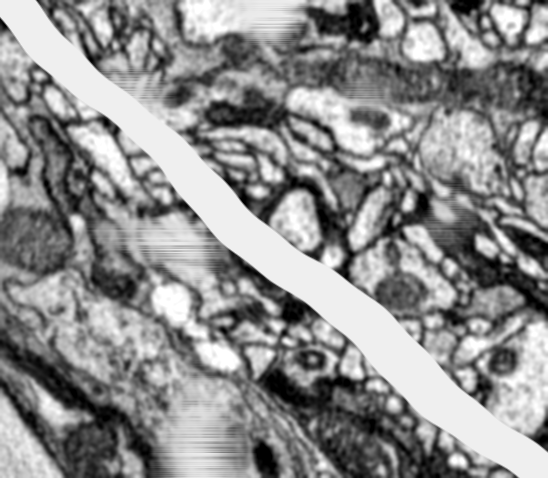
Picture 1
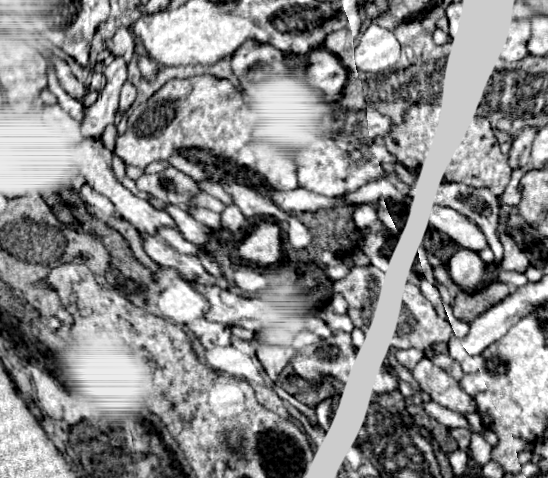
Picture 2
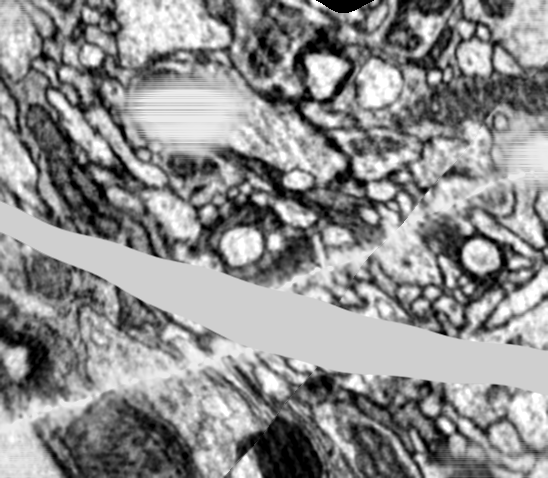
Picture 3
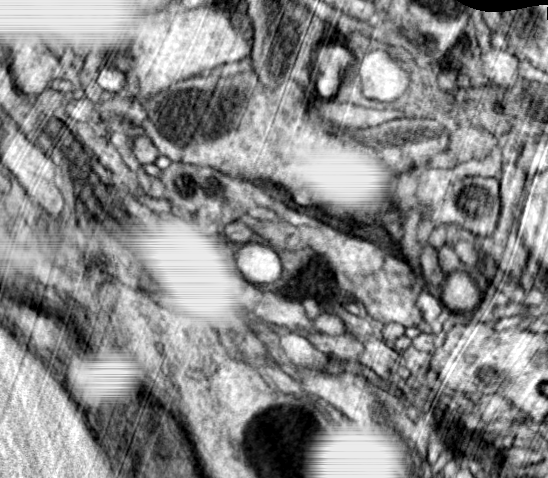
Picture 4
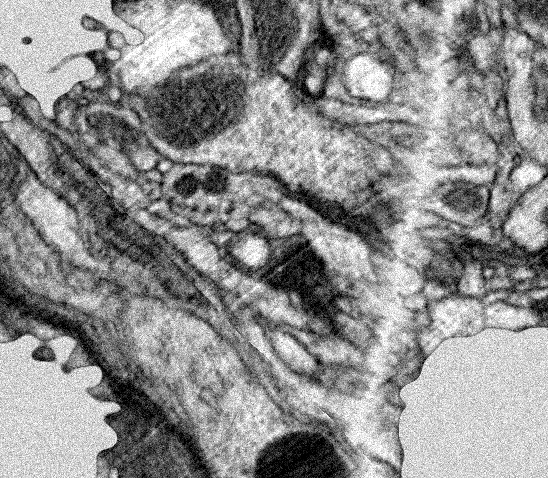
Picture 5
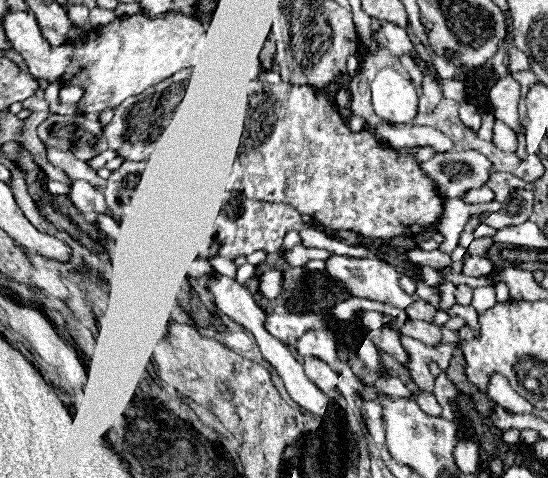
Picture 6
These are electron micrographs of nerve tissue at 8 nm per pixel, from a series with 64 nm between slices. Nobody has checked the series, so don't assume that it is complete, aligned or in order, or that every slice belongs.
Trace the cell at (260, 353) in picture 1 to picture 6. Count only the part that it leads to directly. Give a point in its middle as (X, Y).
(324, 377)

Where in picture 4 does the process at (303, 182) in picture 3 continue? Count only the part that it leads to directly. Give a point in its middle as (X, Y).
(306, 197)

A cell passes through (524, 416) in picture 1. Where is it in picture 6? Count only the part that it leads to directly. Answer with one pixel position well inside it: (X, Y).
(533, 343)

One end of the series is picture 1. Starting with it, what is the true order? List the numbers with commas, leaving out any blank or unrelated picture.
1, 2, 3, 4, 5, 6

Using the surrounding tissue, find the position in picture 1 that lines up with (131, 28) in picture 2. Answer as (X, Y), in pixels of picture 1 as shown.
(152, 5)

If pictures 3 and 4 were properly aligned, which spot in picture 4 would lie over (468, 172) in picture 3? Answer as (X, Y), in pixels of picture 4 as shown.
(467, 170)

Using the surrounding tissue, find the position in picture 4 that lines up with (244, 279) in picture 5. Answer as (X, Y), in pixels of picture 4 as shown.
(258, 294)

